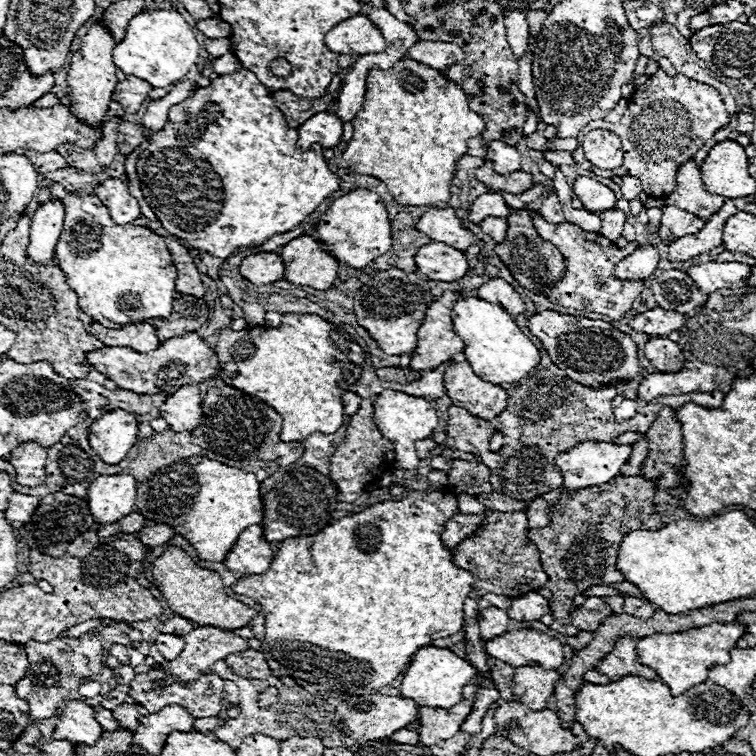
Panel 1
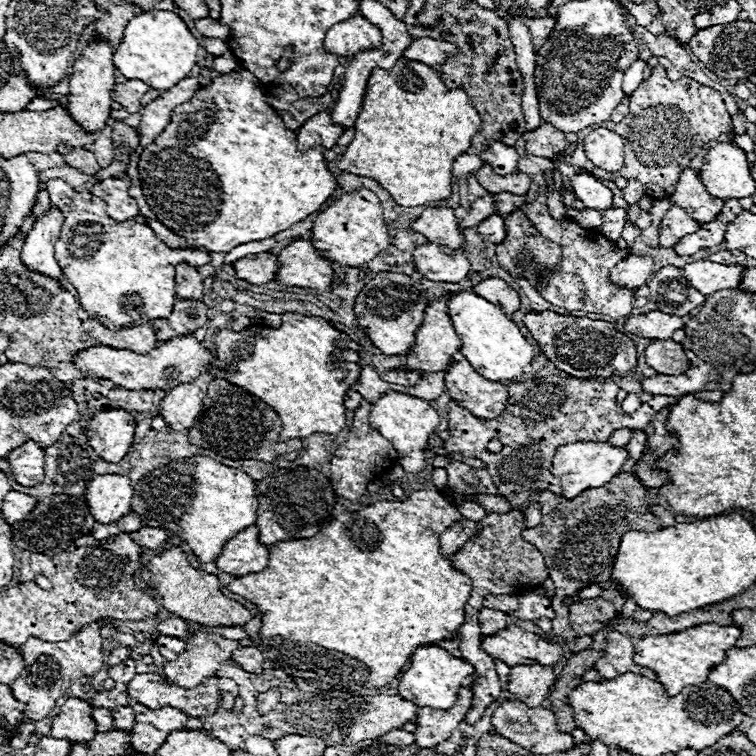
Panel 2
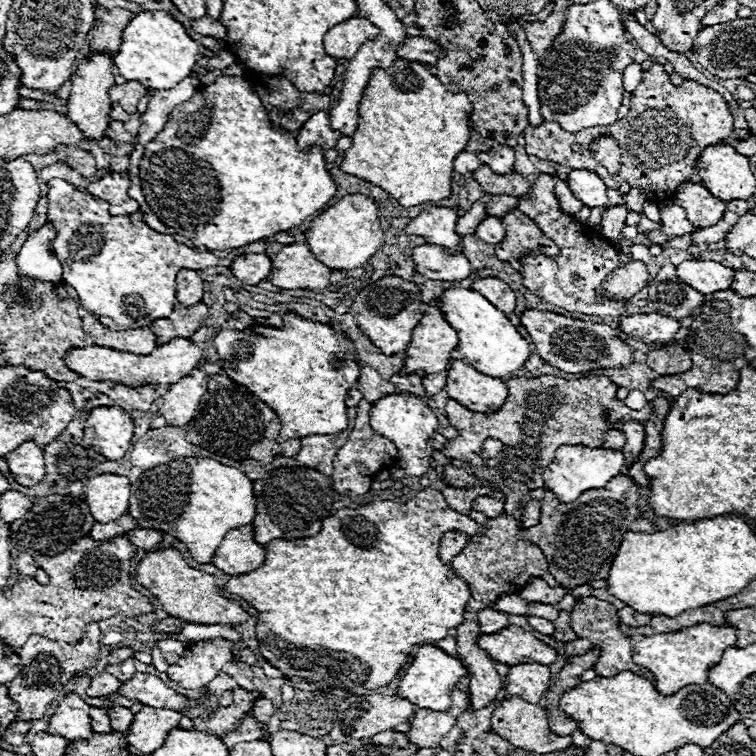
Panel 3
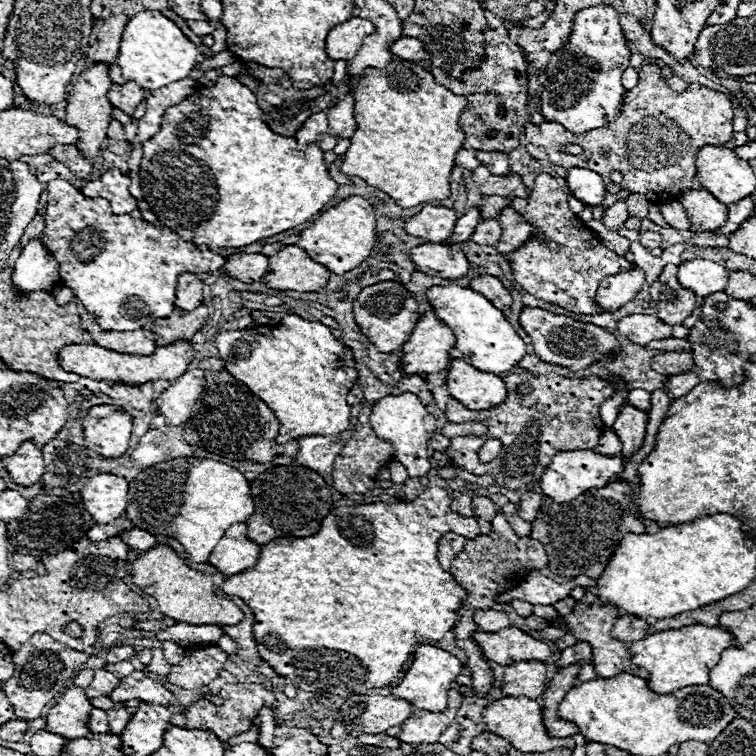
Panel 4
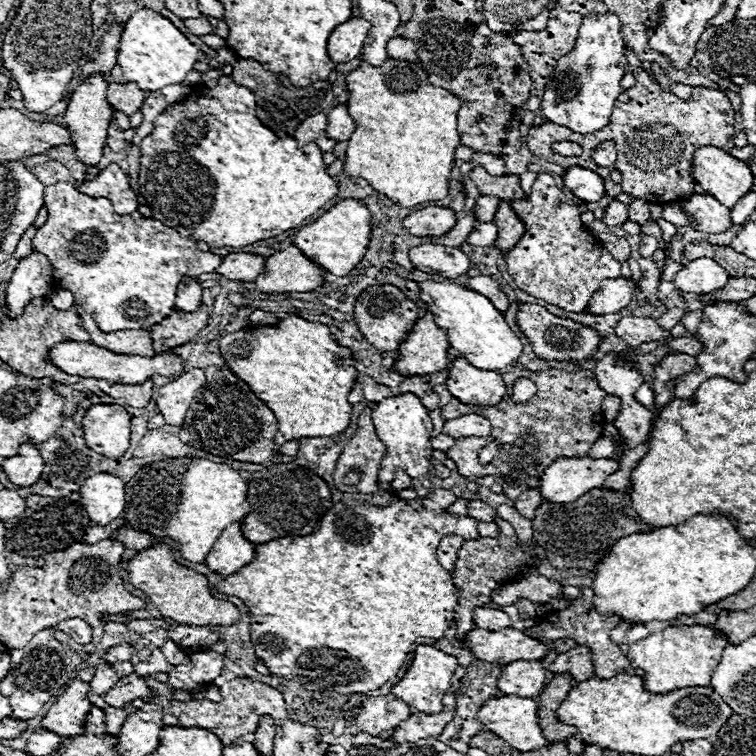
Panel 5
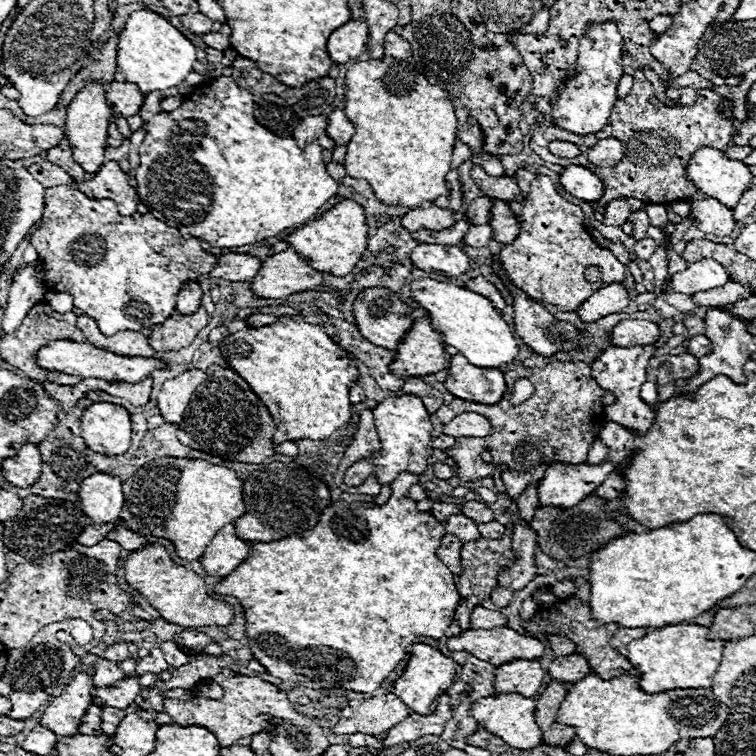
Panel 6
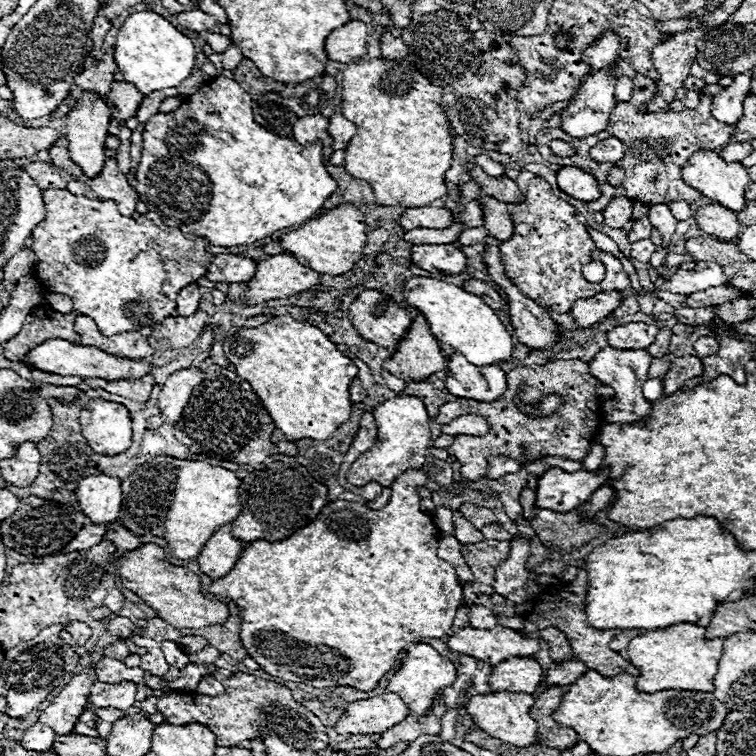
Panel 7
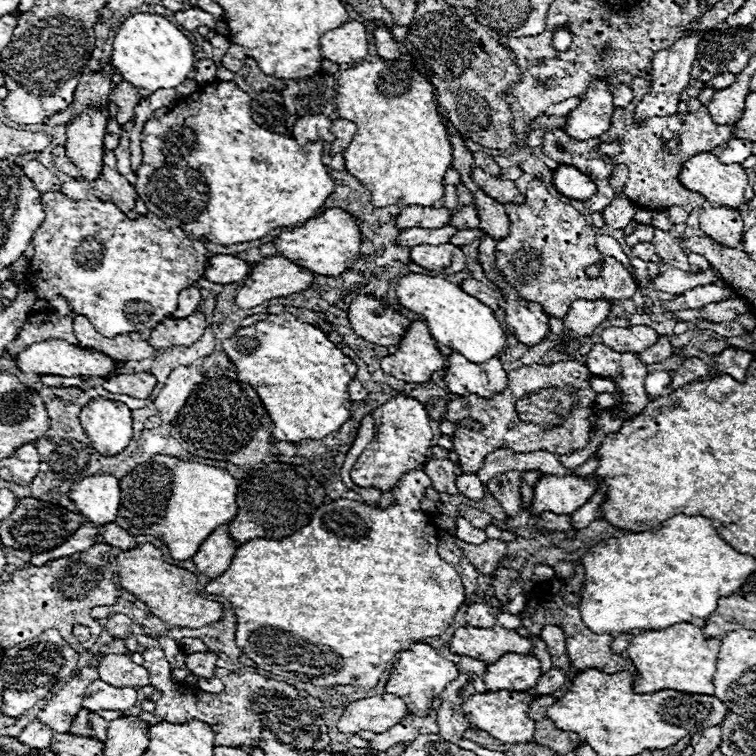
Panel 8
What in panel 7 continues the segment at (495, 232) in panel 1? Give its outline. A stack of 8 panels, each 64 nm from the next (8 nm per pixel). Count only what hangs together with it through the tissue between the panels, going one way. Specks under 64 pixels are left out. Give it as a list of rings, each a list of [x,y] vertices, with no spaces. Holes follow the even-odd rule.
[[[478,226],[478,228],[466,228],[466,230],[460,232],[460,236],[456,238],[456,242],[462,244],[462,246],[474,246],[474,244],[484,242],[486,234],[488,234],[488,232],[486,232],[484,226]]]

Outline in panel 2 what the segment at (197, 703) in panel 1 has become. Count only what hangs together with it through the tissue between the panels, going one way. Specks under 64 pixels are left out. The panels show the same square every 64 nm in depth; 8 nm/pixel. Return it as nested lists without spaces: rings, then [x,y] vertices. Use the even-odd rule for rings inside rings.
[[[136,674],[126,686],[126,694],[150,710],[172,706],[194,718],[214,714],[220,704],[216,678],[206,680],[206,684],[194,690],[184,690],[158,674]]]

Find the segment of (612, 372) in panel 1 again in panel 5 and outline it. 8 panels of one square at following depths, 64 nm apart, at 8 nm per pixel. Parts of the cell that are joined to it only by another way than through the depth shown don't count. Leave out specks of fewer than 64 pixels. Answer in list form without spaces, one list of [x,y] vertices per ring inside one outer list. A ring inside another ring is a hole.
[[[520,302],[516,322],[518,322],[518,328],[524,332],[524,336],[528,338],[534,354],[542,360],[576,360],[582,364],[600,346],[600,336],[596,334],[596,330],[582,326],[570,318],[558,318],[538,304]]]

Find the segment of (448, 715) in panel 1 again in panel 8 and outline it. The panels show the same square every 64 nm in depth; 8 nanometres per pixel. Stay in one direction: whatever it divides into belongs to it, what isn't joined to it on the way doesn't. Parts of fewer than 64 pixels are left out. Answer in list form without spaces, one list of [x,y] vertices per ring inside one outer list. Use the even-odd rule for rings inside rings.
[[[432,710],[428,716],[406,716],[400,720],[394,728],[376,734],[370,740],[370,748],[374,750],[386,750],[392,748],[398,742],[412,742],[418,734],[438,734],[438,722],[436,722],[436,710]]]

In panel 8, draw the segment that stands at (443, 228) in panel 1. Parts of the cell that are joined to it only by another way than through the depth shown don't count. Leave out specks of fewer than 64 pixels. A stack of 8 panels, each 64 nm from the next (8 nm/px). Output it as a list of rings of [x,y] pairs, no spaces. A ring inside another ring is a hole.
[[[402,208],[396,226],[400,230],[404,228],[444,228],[450,222],[452,212],[448,208]]]

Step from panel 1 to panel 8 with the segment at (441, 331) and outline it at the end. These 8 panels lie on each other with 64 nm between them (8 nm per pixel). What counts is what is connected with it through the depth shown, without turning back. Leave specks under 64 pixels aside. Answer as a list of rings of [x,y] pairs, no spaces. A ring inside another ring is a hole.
[[[416,320],[400,340],[398,352],[384,356],[380,366],[386,374],[392,374],[398,380],[424,384],[436,370],[446,366],[446,360],[436,348],[426,322]]]

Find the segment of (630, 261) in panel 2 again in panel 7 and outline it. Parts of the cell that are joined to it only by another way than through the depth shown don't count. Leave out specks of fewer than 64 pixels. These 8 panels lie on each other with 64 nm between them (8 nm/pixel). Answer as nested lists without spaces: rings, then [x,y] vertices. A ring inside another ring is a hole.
[[[604,292],[602,296],[594,296],[590,300],[578,300],[570,308],[570,316],[578,324],[580,330],[590,328],[602,318],[610,316],[622,304],[622,296],[618,292]]]

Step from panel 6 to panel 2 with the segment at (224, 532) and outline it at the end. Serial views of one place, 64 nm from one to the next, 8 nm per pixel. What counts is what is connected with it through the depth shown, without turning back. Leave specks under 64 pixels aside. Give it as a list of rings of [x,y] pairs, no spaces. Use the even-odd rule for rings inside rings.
[[[250,526],[232,536],[228,540],[214,562],[222,572],[228,572],[232,576],[242,576],[250,572],[262,572],[268,564],[268,546],[260,544],[258,540],[258,528]]]

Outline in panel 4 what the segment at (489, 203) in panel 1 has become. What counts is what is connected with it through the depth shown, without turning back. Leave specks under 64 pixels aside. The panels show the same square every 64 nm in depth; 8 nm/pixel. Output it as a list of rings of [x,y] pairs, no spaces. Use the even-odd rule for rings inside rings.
[[[478,208],[468,210],[464,216],[458,218],[456,228],[454,228],[454,232],[452,232],[452,236],[450,236],[450,240],[448,240],[446,244],[460,244],[460,242],[466,242],[466,240],[472,236],[472,232],[474,232],[474,228],[476,228],[478,222],[482,222],[480,210],[478,210]]]

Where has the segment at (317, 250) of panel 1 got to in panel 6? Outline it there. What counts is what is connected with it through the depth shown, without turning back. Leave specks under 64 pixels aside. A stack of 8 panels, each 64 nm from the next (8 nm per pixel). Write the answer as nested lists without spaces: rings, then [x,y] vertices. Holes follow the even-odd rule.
[[[288,248],[268,256],[250,284],[258,298],[286,298],[294,292],[316,290],[322,284],[322,272],[310,268],[292,248]]]

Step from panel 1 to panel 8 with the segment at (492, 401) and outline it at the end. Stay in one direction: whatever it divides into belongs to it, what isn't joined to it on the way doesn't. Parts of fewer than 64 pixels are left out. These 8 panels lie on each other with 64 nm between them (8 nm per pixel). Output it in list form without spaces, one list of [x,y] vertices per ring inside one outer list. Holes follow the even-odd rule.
[[[452,352],[446,360],[446,376],[444,382],[452,394],[468,396],[492,396],[506,388],[508,378],[502,368],[500,358],[490,358],[484,364],[474,364],[466,360],[462,354]]]

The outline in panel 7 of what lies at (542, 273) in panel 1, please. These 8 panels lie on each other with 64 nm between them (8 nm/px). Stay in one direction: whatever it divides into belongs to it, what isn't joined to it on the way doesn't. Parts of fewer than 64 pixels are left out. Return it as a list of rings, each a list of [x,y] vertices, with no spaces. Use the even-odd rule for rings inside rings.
[[[480,196],[478,198],[482,204],[482,212],[484,212],[484,228],[488,230],[488,234],[492,234],[496,240],[504,242],[512,236],[514,232],[514,224],[512,218],[506,210],[504,202],[498,202],[490,196]]]

